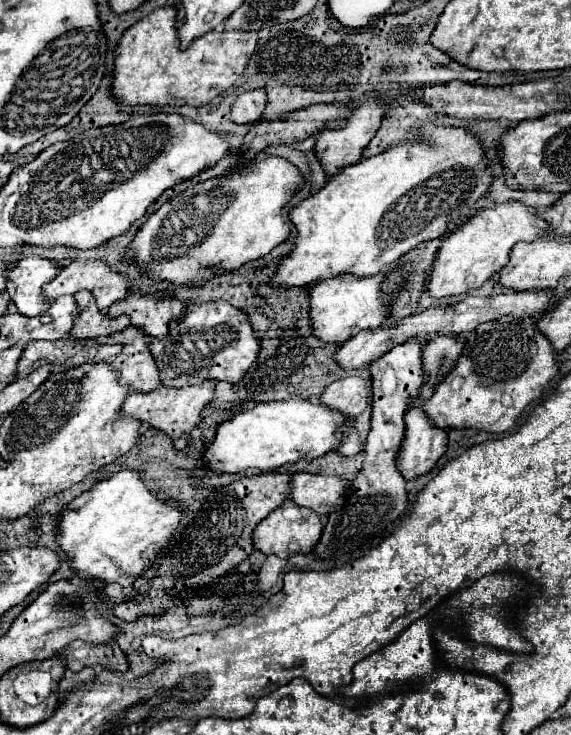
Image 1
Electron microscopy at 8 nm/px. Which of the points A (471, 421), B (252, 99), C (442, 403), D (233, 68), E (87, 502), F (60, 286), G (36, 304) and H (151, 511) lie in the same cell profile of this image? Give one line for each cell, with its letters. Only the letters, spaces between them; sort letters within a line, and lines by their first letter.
A C
B
D
E H
F
G

